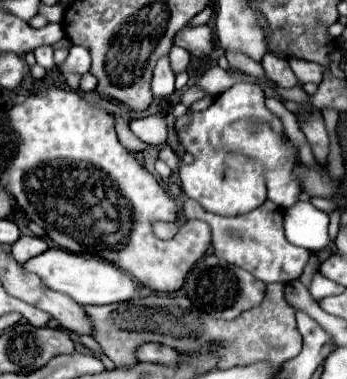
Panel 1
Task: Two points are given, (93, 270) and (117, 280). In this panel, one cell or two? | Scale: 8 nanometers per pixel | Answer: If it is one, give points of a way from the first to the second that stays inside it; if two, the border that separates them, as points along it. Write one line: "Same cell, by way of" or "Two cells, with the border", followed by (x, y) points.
Same cell, by way of (105, 277)

